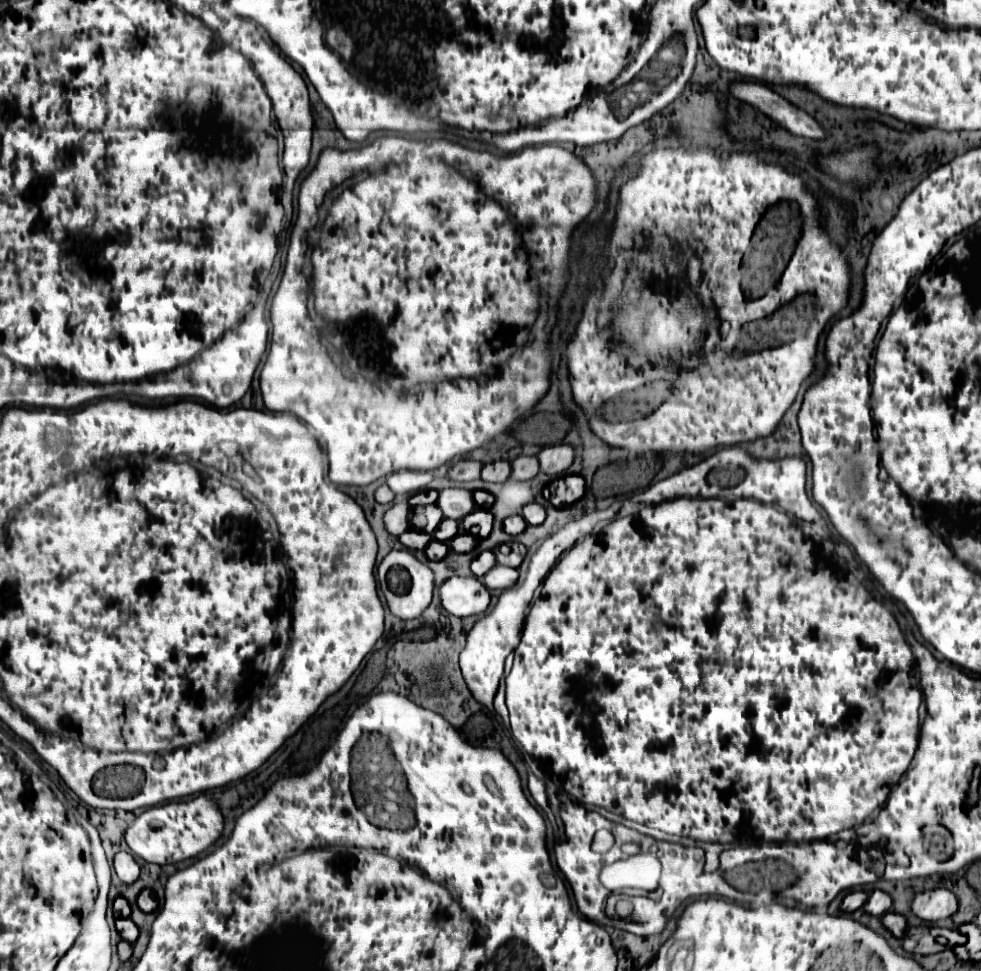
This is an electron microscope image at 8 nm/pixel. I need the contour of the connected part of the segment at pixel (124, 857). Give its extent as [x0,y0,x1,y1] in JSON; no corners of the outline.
[114,852,140,884]

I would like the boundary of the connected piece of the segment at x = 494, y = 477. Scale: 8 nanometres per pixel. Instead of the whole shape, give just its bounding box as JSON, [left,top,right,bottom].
[482,460,512,482]

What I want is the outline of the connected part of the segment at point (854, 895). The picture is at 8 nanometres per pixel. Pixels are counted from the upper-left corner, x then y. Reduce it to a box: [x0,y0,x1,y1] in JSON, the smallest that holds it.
[842,892,868,912]

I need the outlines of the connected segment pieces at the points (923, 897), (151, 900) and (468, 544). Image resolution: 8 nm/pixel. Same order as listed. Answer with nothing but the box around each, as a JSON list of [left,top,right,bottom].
[[912,888,958,922],[138,888,158,912],[450,532,478,552]]

